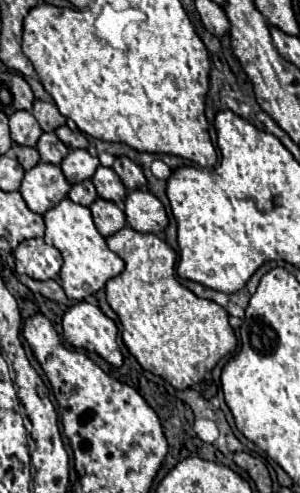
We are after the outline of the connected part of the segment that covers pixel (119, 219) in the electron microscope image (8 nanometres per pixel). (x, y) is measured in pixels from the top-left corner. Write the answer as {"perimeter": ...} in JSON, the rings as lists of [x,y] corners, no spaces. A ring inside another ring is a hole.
{"perimeter":[[[97,199],[89,209],[91,209],[95,225],[103,237],[111,237],[125,227],[125,213],[115,203]]]}

